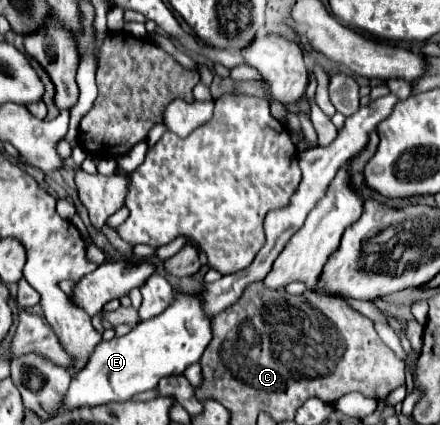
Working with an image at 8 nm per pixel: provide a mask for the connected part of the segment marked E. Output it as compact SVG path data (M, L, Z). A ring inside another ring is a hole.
M176 293L174 303L150 321L136 325L130 333L98 343L88 363L72 377L62 407L94 407L112 401L128 401L136 393L154 389L162 377L182 375L188 365L198 363L210 341L210 317L204 315L198 295Z

